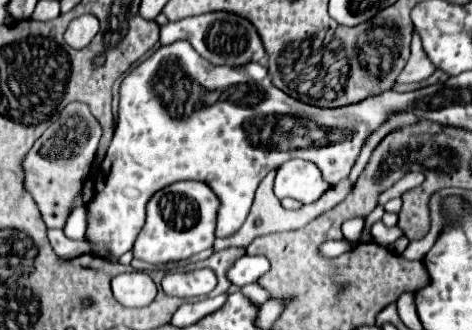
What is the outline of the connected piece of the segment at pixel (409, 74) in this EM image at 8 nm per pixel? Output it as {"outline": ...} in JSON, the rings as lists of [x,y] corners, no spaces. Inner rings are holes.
{"outline":[[[415,32],[413,34],[413,42],[411,42],[411,58],[405,66],[405,70],[401,72],[401,76],[397,78],[399,84],[409,84],[409,82],[421,82],[425,78],[429,78],[435,72],[435,64],[429,60],[429,56],[425,54],[423,46],[421,46],[421,38]]]}

